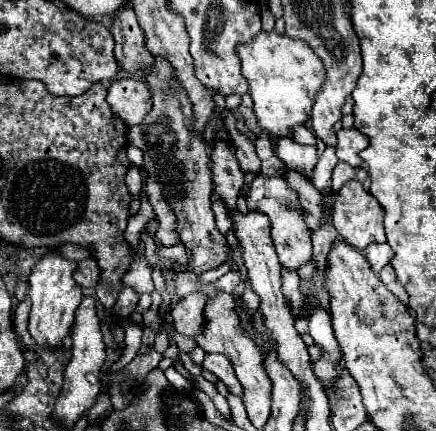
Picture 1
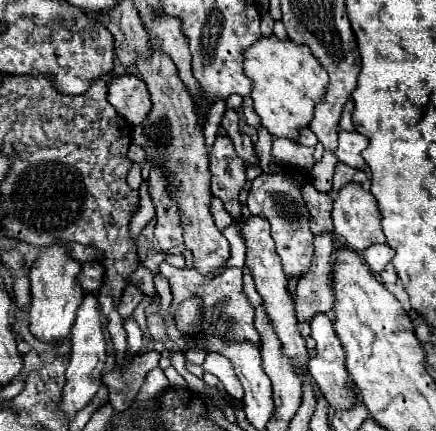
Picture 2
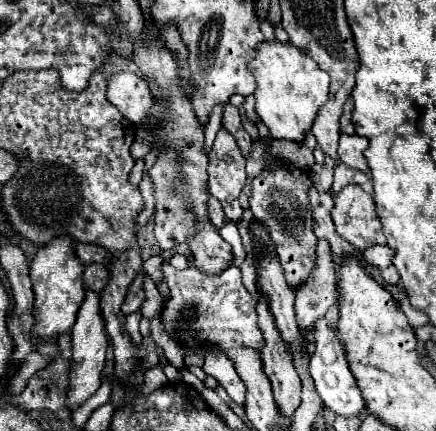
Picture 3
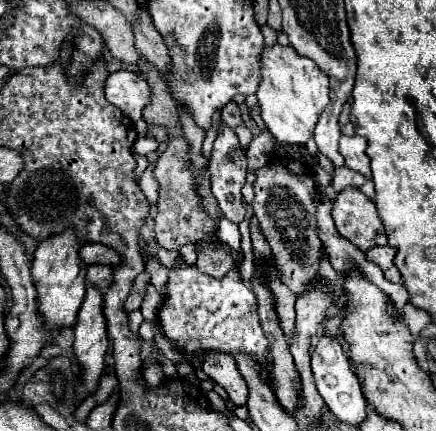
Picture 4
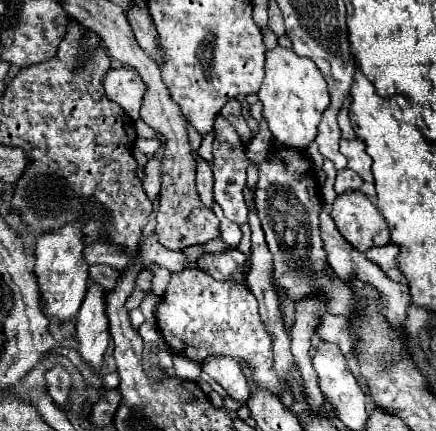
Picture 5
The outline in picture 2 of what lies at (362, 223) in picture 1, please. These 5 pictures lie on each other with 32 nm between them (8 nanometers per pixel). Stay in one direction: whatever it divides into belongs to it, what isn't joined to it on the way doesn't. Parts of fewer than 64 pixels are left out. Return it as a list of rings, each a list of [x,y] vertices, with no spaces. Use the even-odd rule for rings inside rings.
[[[358,182],[346,184],[338,192],[332,208],[332,222],[336,236],[358,252],[364,252],[370,244],[386,242],[376,198]]]

